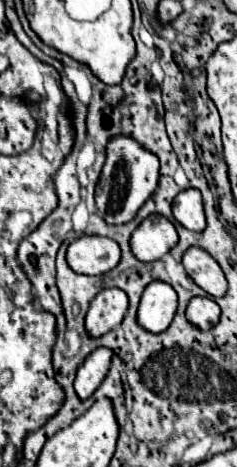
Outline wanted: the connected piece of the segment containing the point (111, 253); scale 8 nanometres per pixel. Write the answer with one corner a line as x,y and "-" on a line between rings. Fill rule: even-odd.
83,235
67,249
67,263
75,273
103,275
117,267
121,259
119,245
109,237

